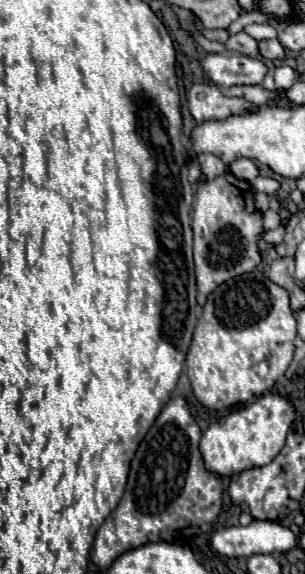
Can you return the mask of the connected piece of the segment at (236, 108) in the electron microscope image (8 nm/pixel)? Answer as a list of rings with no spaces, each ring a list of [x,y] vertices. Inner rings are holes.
[[[197,83],[191,87],[189,95],[189,111],[197,123],[211,119],[227,119],[231,115],[245,115],[255,111],[257,107],[241,97],[227,97],[219,91],[217,85]]]

